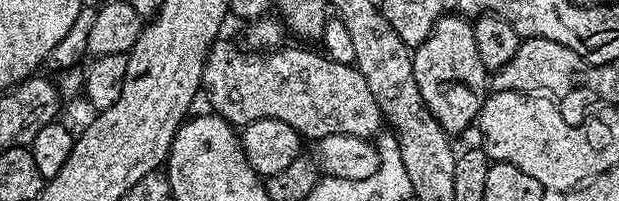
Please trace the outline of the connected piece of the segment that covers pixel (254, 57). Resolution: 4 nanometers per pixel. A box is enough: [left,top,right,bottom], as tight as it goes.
[202,38,382,142]

